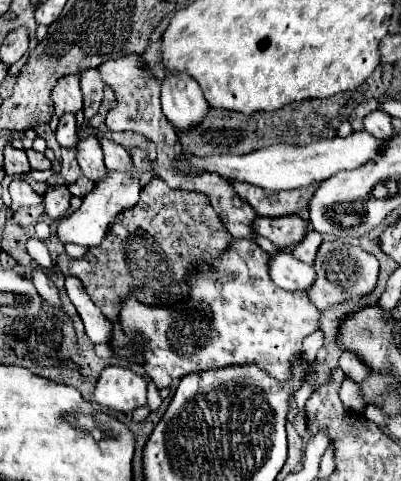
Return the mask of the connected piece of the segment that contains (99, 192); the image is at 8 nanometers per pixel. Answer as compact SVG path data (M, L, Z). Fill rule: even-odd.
M135 148L131 150L131 158L133 158L133 164L137 166L137 174L133 176L131 172L113 172L109 170L107 176L103 180L97 180L95 182L95 190L89 192L87 196L83 196L83 204L79 210L75 210L69 218L65 220L59 220L57 228L55 228L55 236L61 244L79 244L79 246L85 246L85 248L93 248L93 246L99 246L105 238L105 234L109 232L109 226L113 220L117 220L117 216L135 206L137 200L139 200L139 192L141 192L141 186L139 186L139 172L145 172L145 170L151 170L151 162L147 160L145 156L145 150L141 148Z

